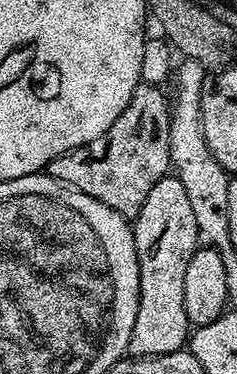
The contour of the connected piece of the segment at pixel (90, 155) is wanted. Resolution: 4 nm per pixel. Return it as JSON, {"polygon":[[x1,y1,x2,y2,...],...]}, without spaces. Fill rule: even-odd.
{"polygon":[[140,82,133,90,133,98,129,98,129,106,121,110,121,118,101,138,61,154,47,165,46,175,68,188,89,194,89,198,97,198,97,202,105,202,117,214,128,218,138,216,141,206,145,206,145,198,149,198,149,190,171,168,171,105,168,93,163,90,160,85]]}

